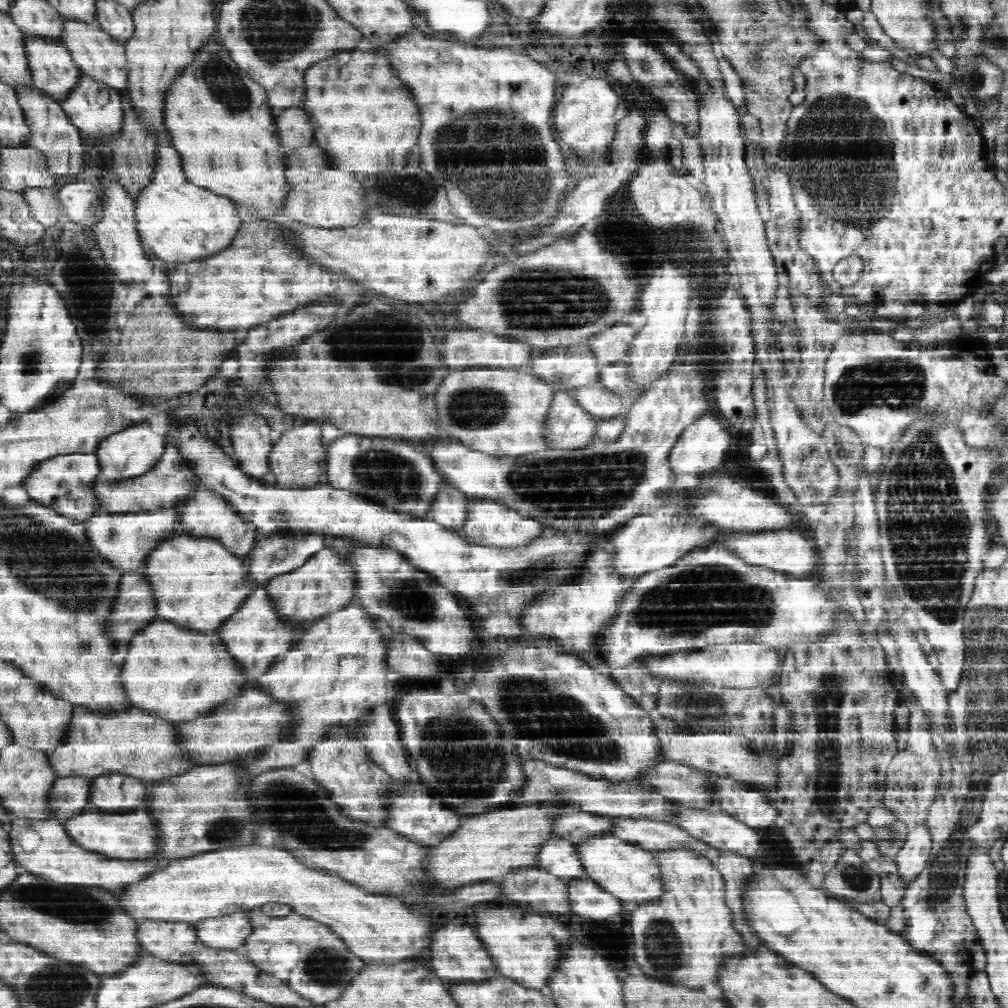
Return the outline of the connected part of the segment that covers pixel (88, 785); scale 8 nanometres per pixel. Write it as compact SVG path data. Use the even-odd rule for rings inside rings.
M88 775L61 776L56 780L50 803L56 804L56 816L78 816L92 802L95 777Z

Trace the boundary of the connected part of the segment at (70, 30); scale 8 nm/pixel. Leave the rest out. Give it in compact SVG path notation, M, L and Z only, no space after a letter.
M67 21L63 44L85 76L106 83L110 88L117 88L120 92L128 86L125 44L120 43L97 24Z

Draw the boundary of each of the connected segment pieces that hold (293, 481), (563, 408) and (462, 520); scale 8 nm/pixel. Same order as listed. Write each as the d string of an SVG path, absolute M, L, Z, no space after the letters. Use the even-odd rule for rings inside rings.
M300 421L282 435L270 454L271 474L275 478L273 483L282 488L302 489L322 484L322 478L328 474L328 447L324 444L322 425L319 422Z
M560 389L556 392L550 416L548 416L548 426L546 433L551 440L552 448L582 448L593 443L597 439L598 426L602 420L594 413L590 413L576 397L575 390Z
M452 486L446 492L436 496L434 508L431 510L432 514L428 514L427 517L455 532L462 533L470 516L470 504L474 500L475 498L466 495L458 487Z

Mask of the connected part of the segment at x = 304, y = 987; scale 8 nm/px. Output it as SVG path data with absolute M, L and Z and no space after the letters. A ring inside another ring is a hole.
M254 907L252 913L255 920L254 931L245 943L248 959L262 970L270 970L278 978L286 980L296 991L318 1004L340 1000L346 994L348 986L364 972L364 968L368 968L362 957L352 953L346 940L340 938L334 927L328 923L303 916L296 911L290 916L278 916L278 918L266 916L258 907ZM312 954L320 956L320 964L316 964L318 958L314 958L314 966L320 966L320 970L300 970L302 960L306 960L310 966L308 958Z

